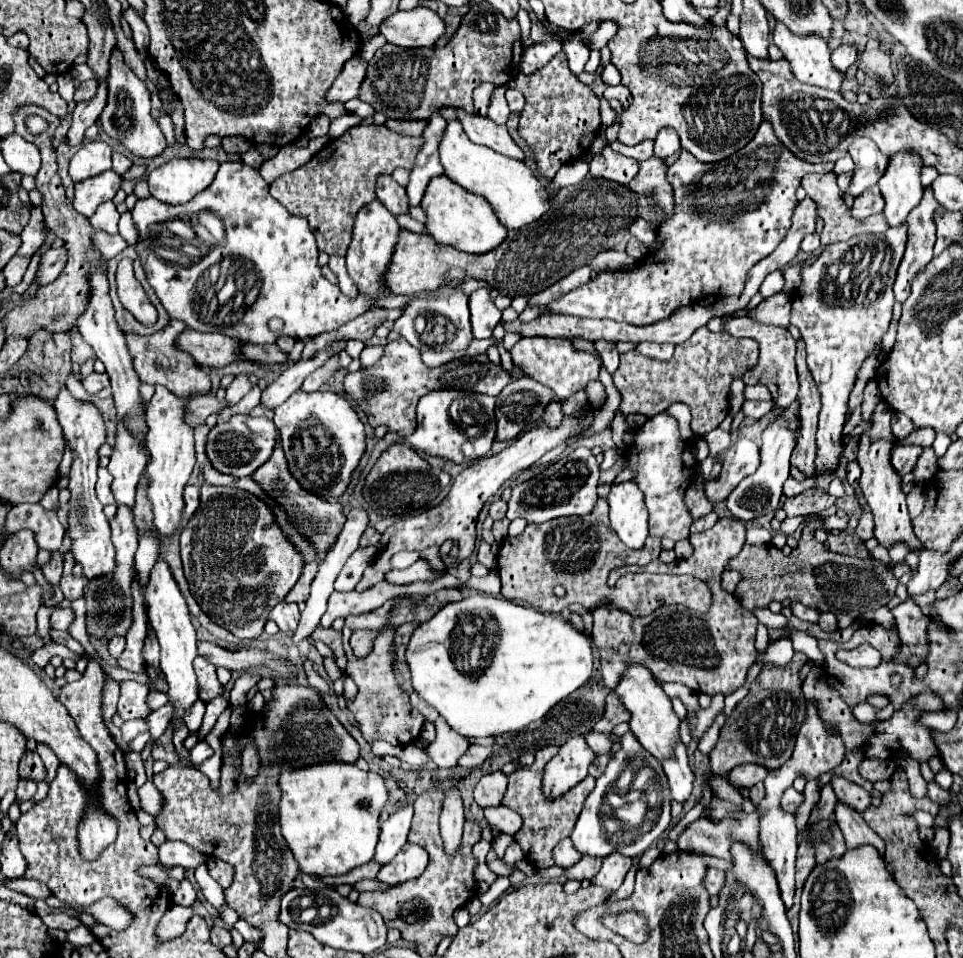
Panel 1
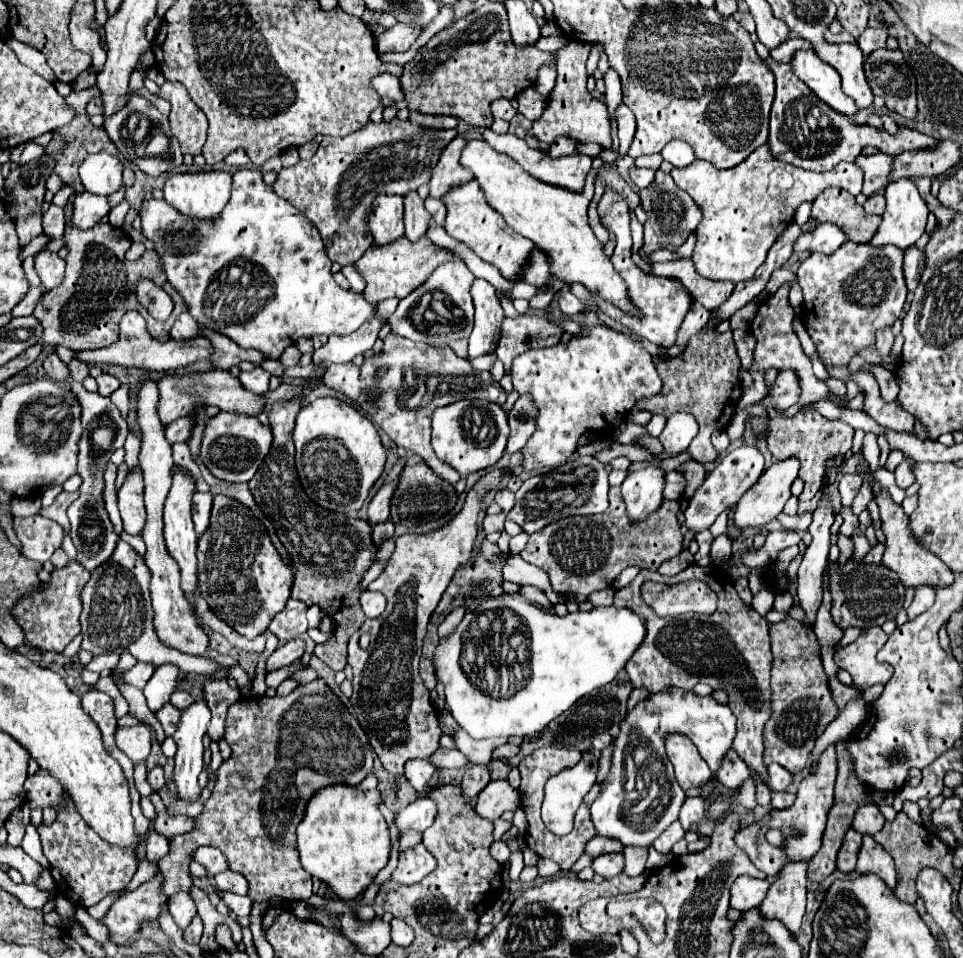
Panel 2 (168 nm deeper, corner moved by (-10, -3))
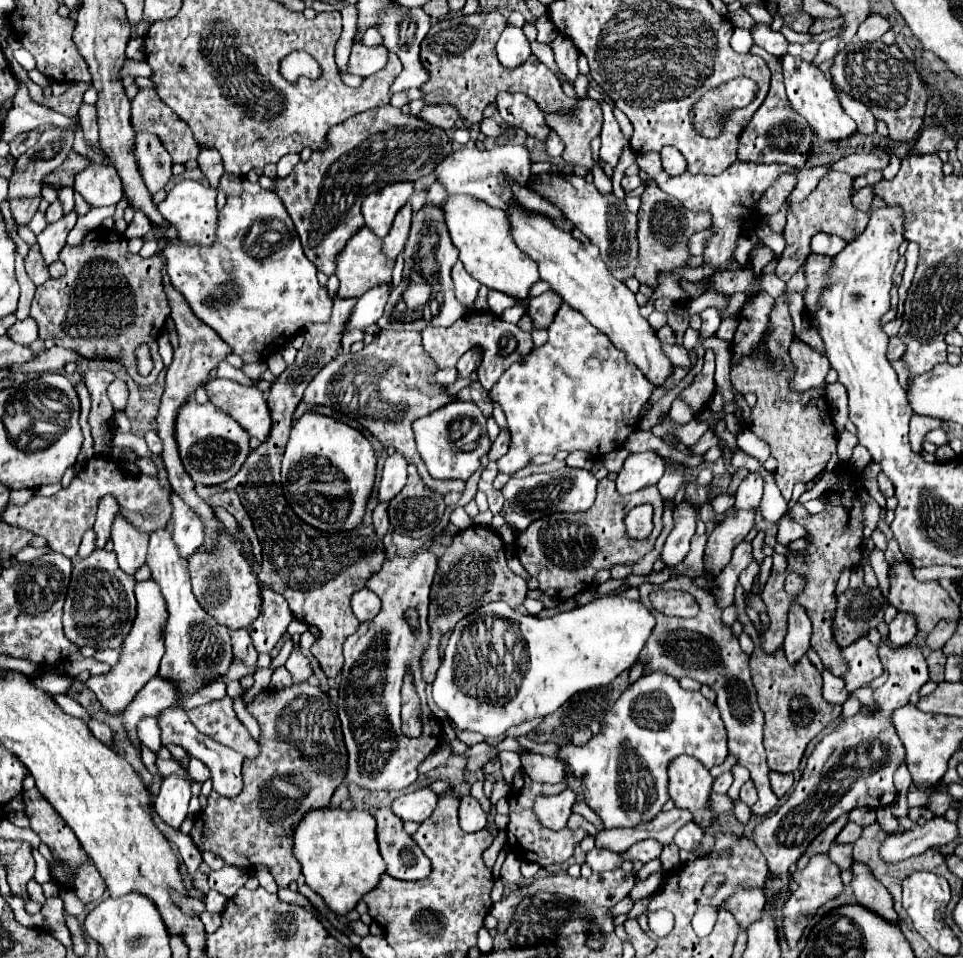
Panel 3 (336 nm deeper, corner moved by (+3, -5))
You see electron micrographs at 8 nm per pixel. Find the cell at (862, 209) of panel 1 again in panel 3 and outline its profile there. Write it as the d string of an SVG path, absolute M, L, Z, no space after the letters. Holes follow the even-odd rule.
M865 186L853 194L853 206L859 210L869 210L873 196L875 196L875 190L871 186Z

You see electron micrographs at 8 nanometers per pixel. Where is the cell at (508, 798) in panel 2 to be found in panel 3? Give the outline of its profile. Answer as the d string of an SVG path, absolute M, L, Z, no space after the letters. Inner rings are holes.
M469 794L461 798L459 824L461 824L461 830L467 830L469 834L483 830L485 824L487 824L487 816L485 816L479 800L475 800L475 798L469 796Z

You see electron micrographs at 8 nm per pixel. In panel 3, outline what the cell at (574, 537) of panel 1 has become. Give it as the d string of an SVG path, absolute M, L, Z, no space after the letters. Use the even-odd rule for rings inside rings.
M603 478L597 484L597 498L587 512L579 512L579 514L555 512L531 522L529 528L523 530L515 540L517 558L521 566L533 578L539 580L541 592L557 600L569 600L591 586L597 570L601 568L611 570L615 564L635 564L649 550L653 550L653 544L663 528L661 516L663 516L663 498L657 486L649 486L633 494L621 496L615 490L615 482ZM645 502L653 504L655 508L653 522L657 522L657 528L653 528L653 532L645 540L631 540L625 530L625 516L631 508Z

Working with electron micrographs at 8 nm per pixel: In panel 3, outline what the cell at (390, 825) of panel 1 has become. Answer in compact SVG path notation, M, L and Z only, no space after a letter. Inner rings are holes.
M423 786L423 788L417 788L409 794L403 794L403 796L397 796L393 802L391 802L391 810L403 818L403 822L423 822L431 816L431 812L435 810L437 806L437 794L429 788L429 786Z

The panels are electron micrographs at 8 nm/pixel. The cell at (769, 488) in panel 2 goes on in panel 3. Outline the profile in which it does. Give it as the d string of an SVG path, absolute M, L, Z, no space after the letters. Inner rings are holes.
M727 510L725 522L721 522L707 540L703 564L705 570L713 576L719 576L723 568L729 564L735 546L747 536L747 532L753 528L755 510Z

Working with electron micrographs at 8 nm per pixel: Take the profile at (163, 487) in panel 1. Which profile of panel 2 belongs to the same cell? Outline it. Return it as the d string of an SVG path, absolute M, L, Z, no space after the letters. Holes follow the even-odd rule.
M176 470L172 476L172 488L168 492L166 504L164 504L164 538L166 538L166 548L170 552L170 556L178 562L180 570L182 570L182 586L184 592L188 596L190 602L192 594L196 590L196 532L194 532L194 522L192 522L192 496L196 492L196 480L184 472L184 470Z

